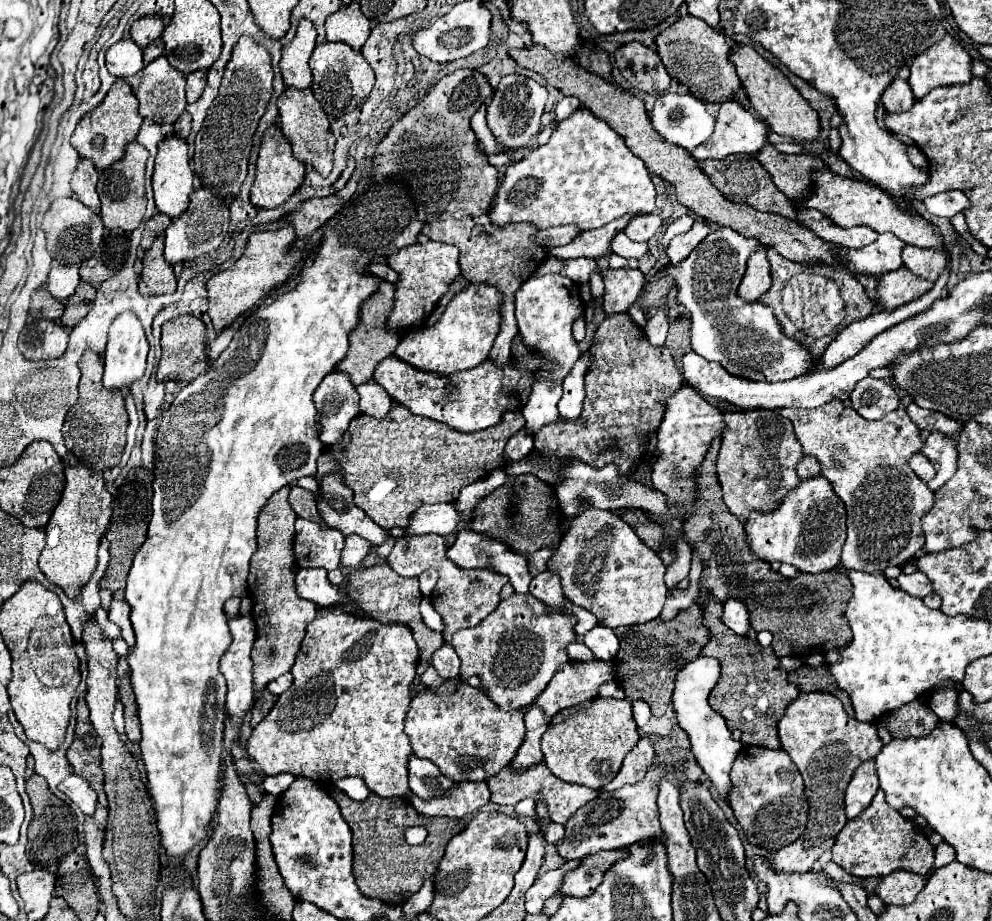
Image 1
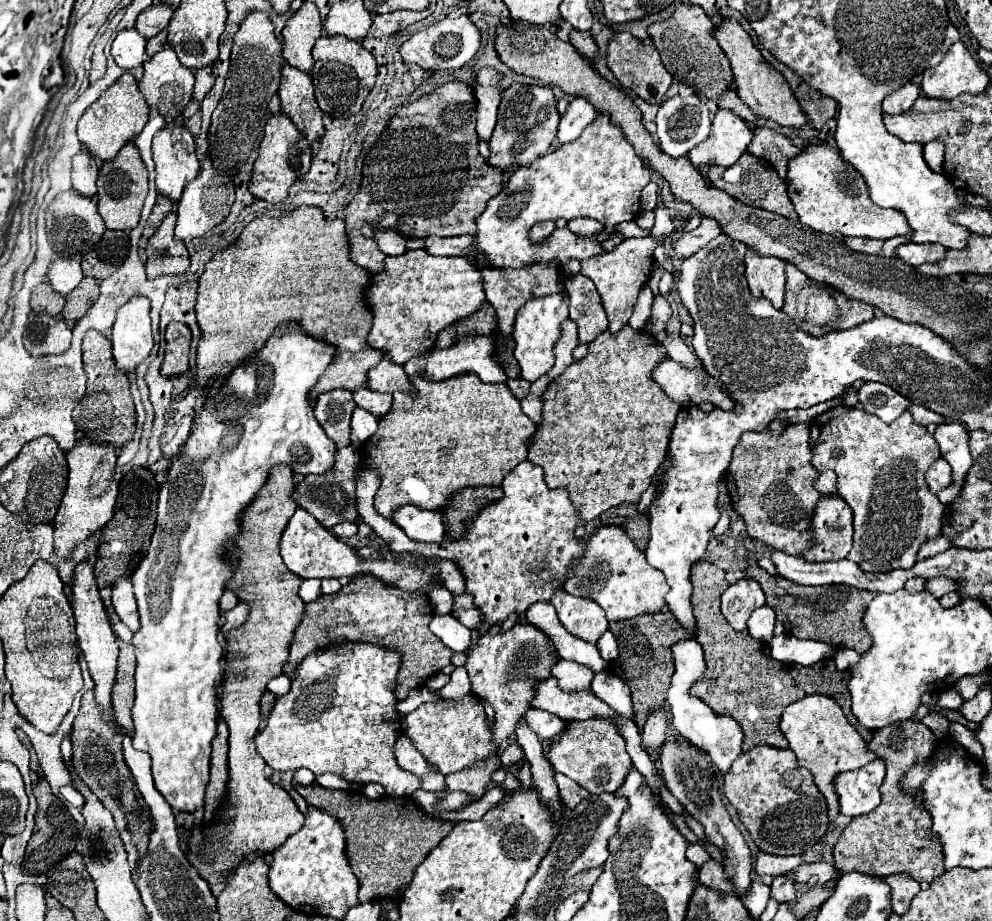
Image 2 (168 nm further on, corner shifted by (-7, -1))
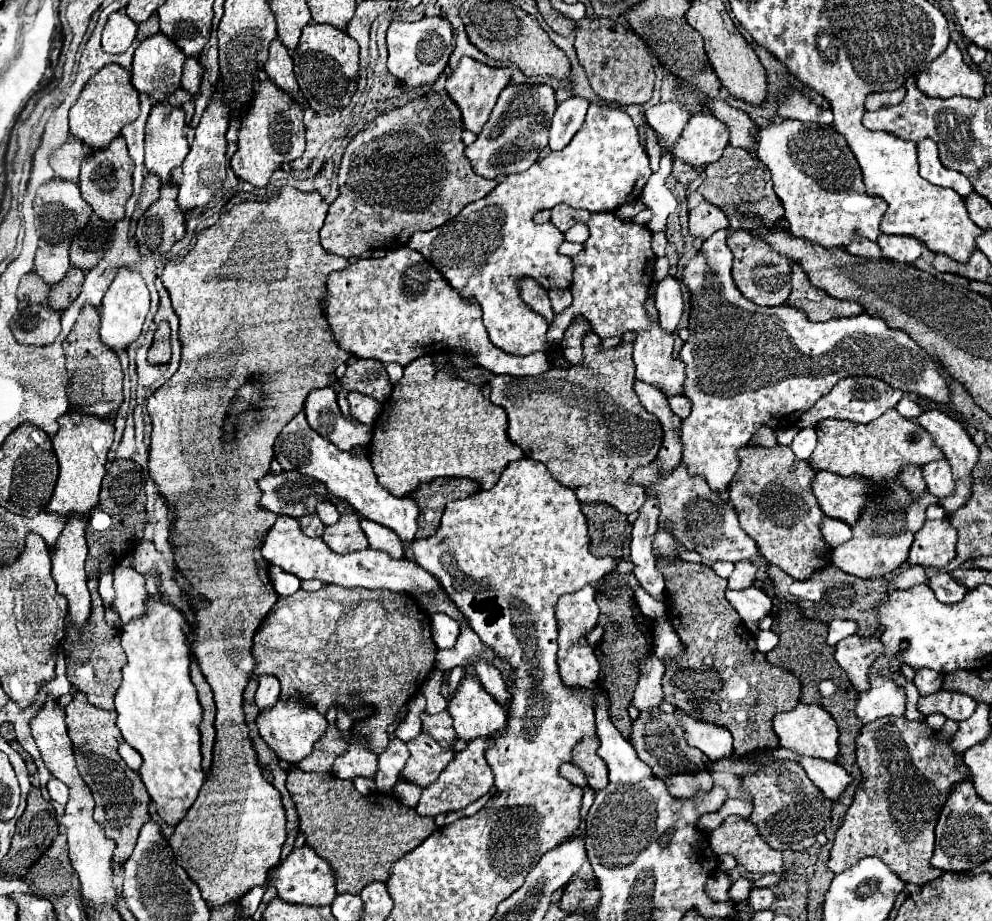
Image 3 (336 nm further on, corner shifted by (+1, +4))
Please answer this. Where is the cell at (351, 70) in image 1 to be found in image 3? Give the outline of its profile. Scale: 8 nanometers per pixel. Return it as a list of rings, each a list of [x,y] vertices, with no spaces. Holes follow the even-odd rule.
[[[306,24],[292,60],[300,92],[316,114],[332,114],[350,104],[356,92],[360,58],[358,44],[346,32],[328,24]]]

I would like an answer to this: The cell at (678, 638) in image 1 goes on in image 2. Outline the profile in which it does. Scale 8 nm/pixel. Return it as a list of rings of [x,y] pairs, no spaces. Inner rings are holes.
[[[654,613],[646,617],[634,617],[634,621],[616,621],[610,623],[610,631],[614,633],[620,649],[618,661],[610,663],[610,673],[618,673],[620,679],[630,687],[632,691],[632,703],[636,711],[636,725],[642,729],[642,725],[648,719],[648,713],[654,709],[660,709],[666,705],[666,693],[670,687],[670,679],[674,675],[674,659],[672,659],[672,645],[682,639],[696,637],[698,627],[692,631],[678,623],[678,619],[672,613]]]

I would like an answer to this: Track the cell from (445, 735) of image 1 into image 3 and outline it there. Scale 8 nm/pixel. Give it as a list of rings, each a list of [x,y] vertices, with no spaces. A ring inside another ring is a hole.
[[[444,710],[440,714],[422,714],[422,726],[424,730],[428,730],[434,740],[438,740],[440,744],[446,744],[446,746],[452,746],[456,742],[456,736],[454,736],[454,728],[452,728],[452,716]]]

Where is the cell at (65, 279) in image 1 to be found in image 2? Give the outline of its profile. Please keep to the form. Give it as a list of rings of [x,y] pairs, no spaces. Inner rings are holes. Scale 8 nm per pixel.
[[[56,257],[50,265],[48,277],[50,277],[52,287],[58,293],[62,293],[62,295],[72,293],[84,279],[82,267],[80,267],[80,257]]]

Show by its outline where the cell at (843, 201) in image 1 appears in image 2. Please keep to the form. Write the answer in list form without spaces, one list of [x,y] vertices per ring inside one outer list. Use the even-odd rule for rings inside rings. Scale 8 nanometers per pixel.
[[[832,143],[824,145],[808,145],[794,161],[788,165],[788,197],[794,203],[798,213],[798,221],[814,231],[820,233],[842,233],[848,237],[868,237],[868,235],[882,235],[870,239],[890,239],[896,235],[908,237],[912,233],[906,217],[896,209],[882,209],[872,203],[868,195],[868,187],[862,175],[848,167],[838,149]],[[882,223],[882,227],[874,227],[874,231],[864,231],[864,227]]]

